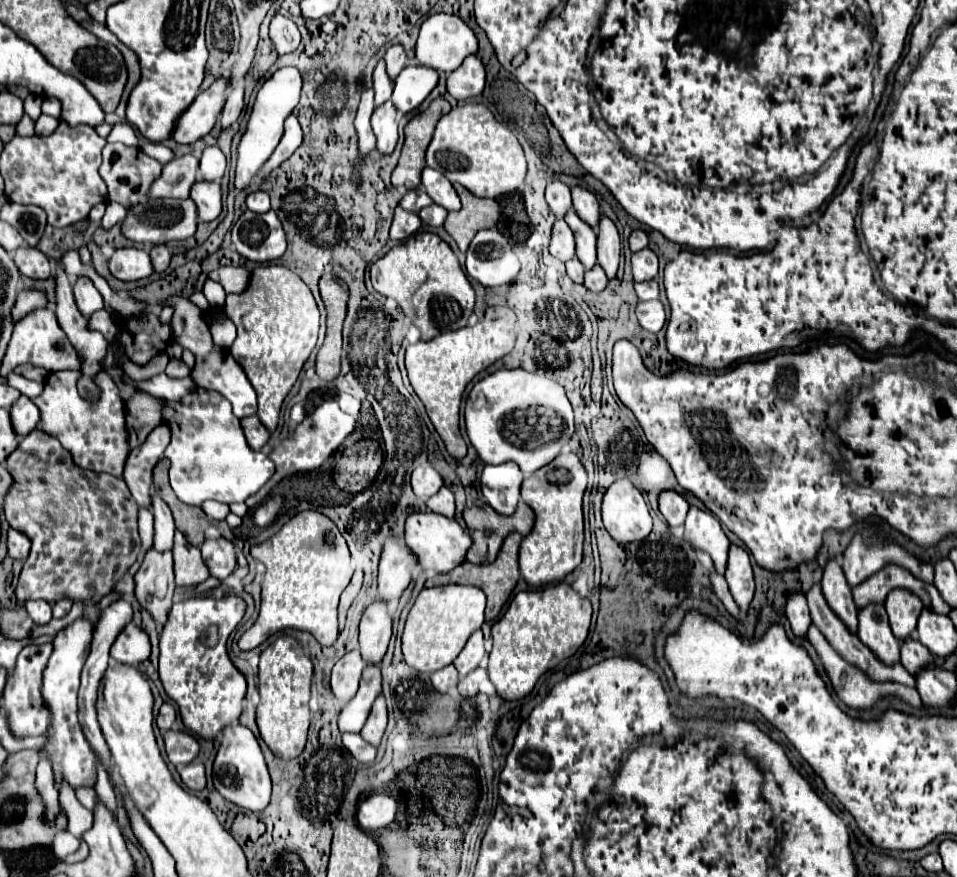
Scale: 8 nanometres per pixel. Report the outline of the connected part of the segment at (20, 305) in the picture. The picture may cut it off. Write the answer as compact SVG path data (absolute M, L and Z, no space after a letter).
M22 290L14 302L14 310L12 310L12 318L20 320L24 314L28 314L34 308L44 308L46 302L46 294L40 290Z

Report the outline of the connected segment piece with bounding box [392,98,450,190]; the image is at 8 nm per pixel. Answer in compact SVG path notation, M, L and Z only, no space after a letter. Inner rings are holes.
M436 98L426 110L416 114L406 124L406 140L402 146L402 154L398 166L392 172L392 184L404 186L406 190L414 190L420 186L420 174L426 166L424 152L432 140L436 122L450 110L450 104L444 98Z

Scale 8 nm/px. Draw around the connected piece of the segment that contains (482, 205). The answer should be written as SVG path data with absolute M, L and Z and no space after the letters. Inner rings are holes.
M454 184L454 188L462 200L462 210L450 212L444 228L456 240L460 252L466 252L470 240L478 230L496 226L500 218L500 206L496 204L496 200L474 196L460 184Z

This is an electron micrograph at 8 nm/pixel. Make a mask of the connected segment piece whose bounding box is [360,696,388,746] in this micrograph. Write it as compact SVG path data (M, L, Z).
M378 696L374 706L372 706L372 712L362 728L362 738L366 742L370 742L372 746L378 746L380 744L380 738L386 730L386 722L388 722L388 712L386 712L386 702L384 702L384 696Z

